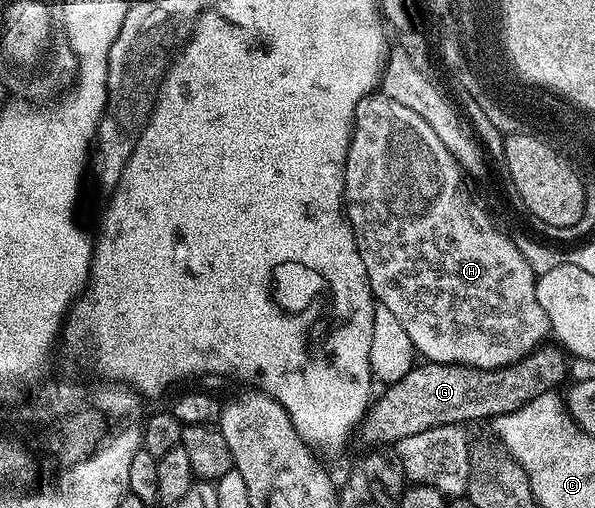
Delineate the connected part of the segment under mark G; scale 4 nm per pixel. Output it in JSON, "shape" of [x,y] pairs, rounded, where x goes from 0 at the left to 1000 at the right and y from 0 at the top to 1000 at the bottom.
{"shape":[[[911,679],[886,703],[832,726],[719,711],[697,719],[676,748],[652,756],[647,772],[622,791],[603,835],[608,868],[622,872],[627,878],[622,882],[640,884],[645,872],[666,876],[677,860],[726,841],[776,837],[793,825],[829,829],[839,817],[866,813],[866,805],[886,797],[886,789],[899,789],[899,781],[921,770],[936,770],[941,754],[953,746],[951,693],[941,681],[923,681]]]}

